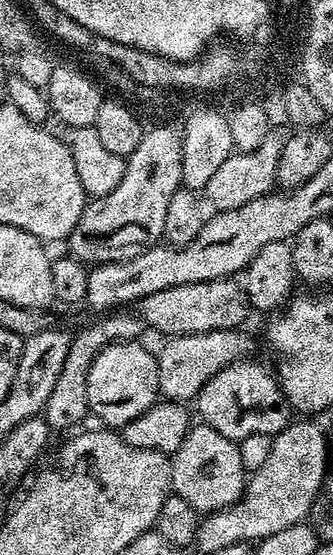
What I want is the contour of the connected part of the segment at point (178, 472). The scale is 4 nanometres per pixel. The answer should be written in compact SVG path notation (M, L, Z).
M196 422L189 428L186 438L182 438L180 449L171 453L170 459L172 492L186 498L186 502L194 506L197 514L222 512L240 501L240 496L244 493L246 473L237 441L222 438L218 430L206 423Z

